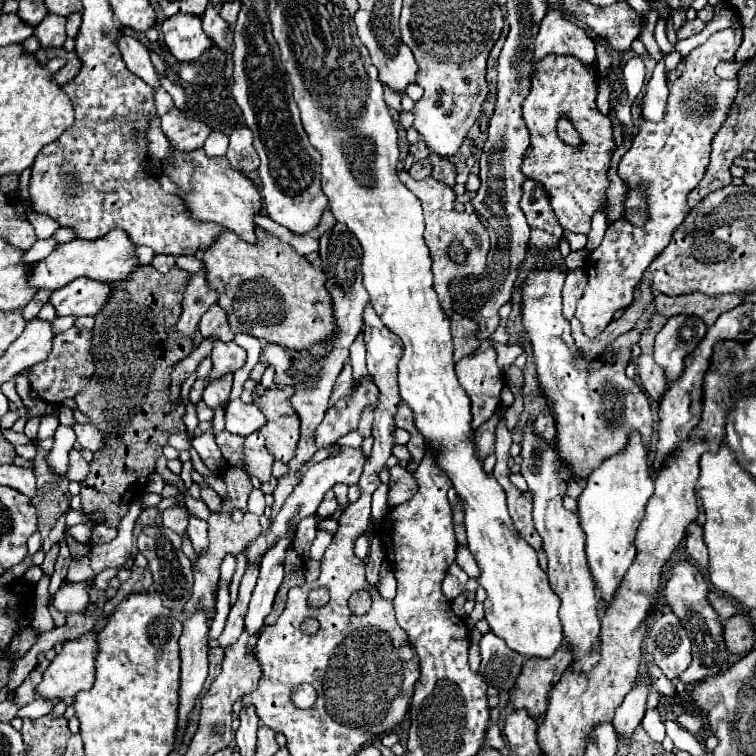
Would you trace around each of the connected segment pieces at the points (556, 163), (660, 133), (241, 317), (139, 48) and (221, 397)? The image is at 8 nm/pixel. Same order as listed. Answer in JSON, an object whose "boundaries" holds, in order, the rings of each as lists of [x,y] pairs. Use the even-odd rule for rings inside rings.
{"boundaries":[[[[550,56],[538,64],[532,78],[532,88],[522,104],[524,120],[530,130],[532,154],[522,162],[522,172],[530,180],[542,182],[550,196],[550,204],[558,216],[564,230],[588,234],[590,218],[596,210],[606,208],[606,188],[608,188],[608,166],[614,152],[612,122],[602,116],[596,108],[596,72],[586,70],[576,58]],[[566,112],[584,144],[578,148],[566,146],[556,134],[556,120]]],[[[740,26],[714,32],[708,42],[694,48],[686,58],[680,60],[674,70],[668,72],[666,80],[670,96],[666,118],[658,124],[640,118],[638,134],[632,138],[630,150],[622,156],[618,174],[628,190],[638,186],[646,188],[648,218],[642,226],[634,226],[624,216],[618,218],[608,226],[602,244],[588,254],[584,270],[590,280],[576,308],[576,318],[582,322],[584,334],[588,338],[596,338],[610,324],[618,310],[632,304],[636,284],[642,280],[652,260],[666,248],[672,232],[690,212],[686,198],[706,174],[710,164],[710,142],[726,120],[726,110],[730,108],[730,102],[736,94],[736,80],[720,80],[714,74],[714,68],[722,60],[732,62],[740,42]]],[[[256,228],[256,244],[240,240],[234,232],[224,230],[210,248],[202,252],[208,286],[218,292],[218,306],[226,312],[228,324],[234,332],[244,332],[256,338],[264,338],[274,344],[282,344],[290,350],[306,350],[314,342],[326,342],[336,326],[330,314],[330,294],[326,292],[326,276],[320,268],[312,266],[306,258],[296,254],[290,244],[280,242],[276,236],[262,228]]],[[[122,34],[118,40],[118,50],[122,54],[122,60],[126,62],[128,70],[138,74],[146,84],[150,84],[152,88],[156,88],[160,84],[158,76],[156,76],[156,70],[154,70],[154,64],[150,62],[150,54],[148,54],[148,48],[144,44],[140,44],[136,38],[132,36],[126,36]]],[[[224,374],[222,378],[214,378],[204,386],[202,392],[202,400],[210,406],[216,408],[218,404],[226,402],[230,396],[230,388],[232,388],[232,374]]]]}

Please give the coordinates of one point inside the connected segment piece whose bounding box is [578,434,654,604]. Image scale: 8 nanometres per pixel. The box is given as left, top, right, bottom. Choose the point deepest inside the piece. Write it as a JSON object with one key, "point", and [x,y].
{"point":[611,506]}

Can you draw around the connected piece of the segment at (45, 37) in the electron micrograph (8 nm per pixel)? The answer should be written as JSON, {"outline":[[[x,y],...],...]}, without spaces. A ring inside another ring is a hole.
{"outline":[[[46,14],[46,18],[34,28],[34,36],[38,38],[42,48],[60,48],[66,40],[66,20],[64,16]]]}

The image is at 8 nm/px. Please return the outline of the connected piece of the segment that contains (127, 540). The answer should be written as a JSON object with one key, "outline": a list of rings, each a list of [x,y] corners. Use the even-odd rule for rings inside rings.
{"outline":[[[132,502],[130,510],[126,512],[126,516],[122,518],[122,522],[118,526],[118,536],[108,544],[92,546],[92,550],[90,550],[90,566],[92,566],[94,574],[102,572],[104,568],[120,568],[130,558],[132,528],[134,528],[134,522],[136,522],[140,512],[142,512],[140,504]]]}

